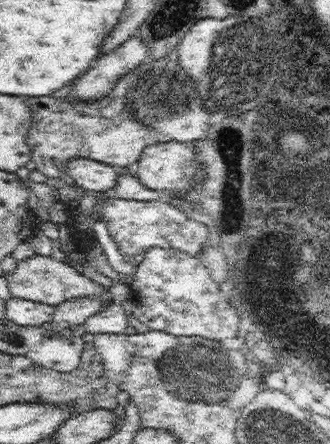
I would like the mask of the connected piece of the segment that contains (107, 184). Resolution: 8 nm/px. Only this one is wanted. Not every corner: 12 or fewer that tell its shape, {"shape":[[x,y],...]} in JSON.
{"shape":[[70,160],[70,182],[93,192],[115,189],[114,166]]}

